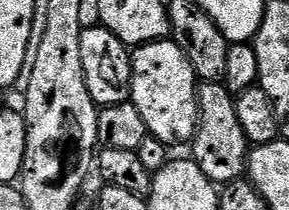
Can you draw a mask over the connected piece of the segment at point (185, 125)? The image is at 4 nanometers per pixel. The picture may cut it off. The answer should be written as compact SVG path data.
M173 39L152 41L140 46L132 54L132 59L131 102L146 121L148 132L170 147L176 146L176 141L192 142L201 116L199 78L184 48Z

